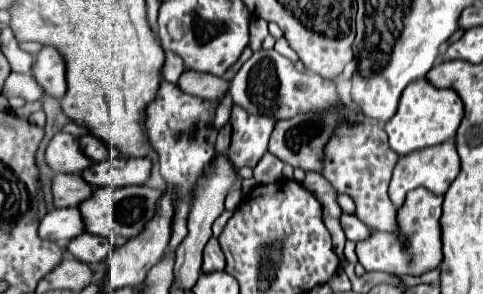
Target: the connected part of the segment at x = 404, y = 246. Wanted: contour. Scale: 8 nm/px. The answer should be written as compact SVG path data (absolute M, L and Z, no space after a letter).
M415 188L407 194L401 208L397 208L397 234L371 230L367 240L357 244L357 256L365 270L381 270L397 276L423 276L435 270L443 260L441 250L441 204L443 196L437 196L425 188Z

